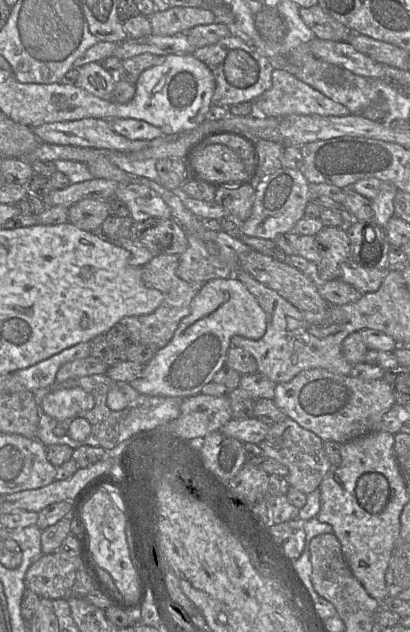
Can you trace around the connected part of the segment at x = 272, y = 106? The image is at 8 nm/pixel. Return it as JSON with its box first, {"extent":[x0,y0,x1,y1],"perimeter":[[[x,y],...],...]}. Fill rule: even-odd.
{"extent":[253,68,351,119],"perimeter":[[[279,68],[272,72],[272,87],[253,100],[256,114],[282,119],[290,115],[346,116],[351,114],[347,107],[326,97],[294,75]]]}

